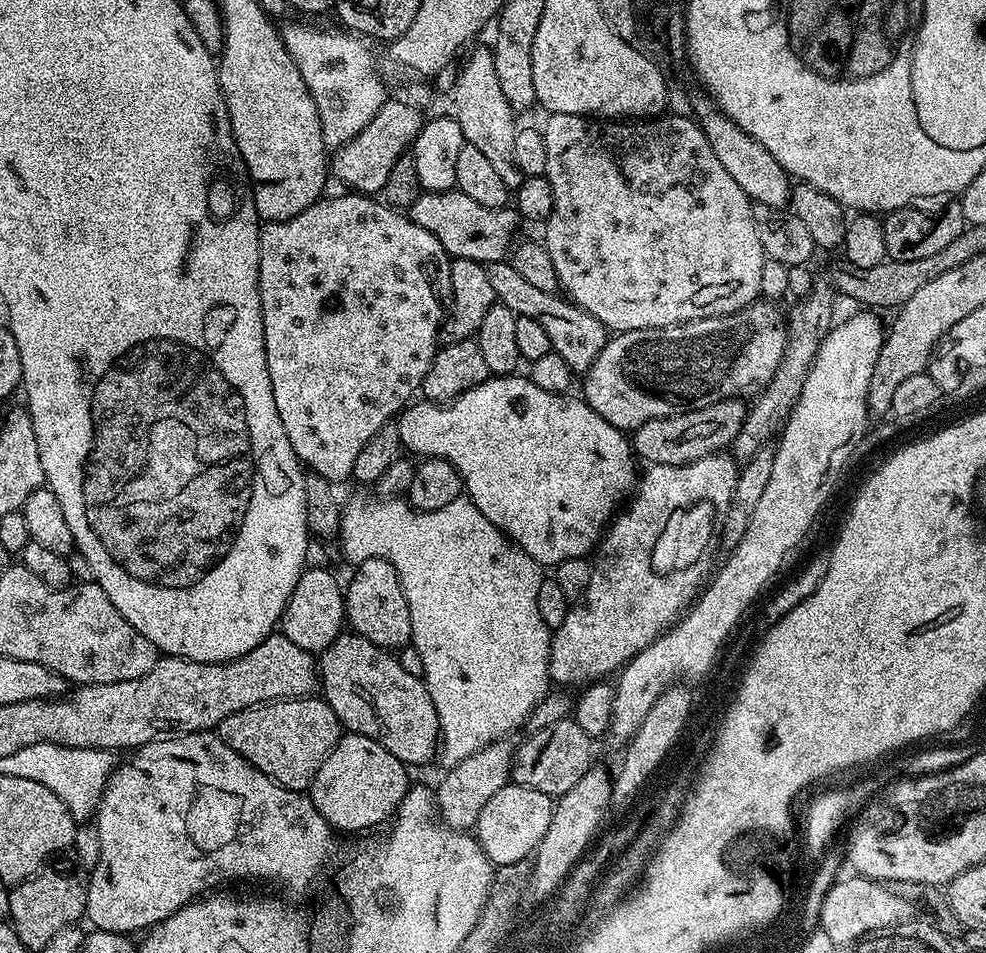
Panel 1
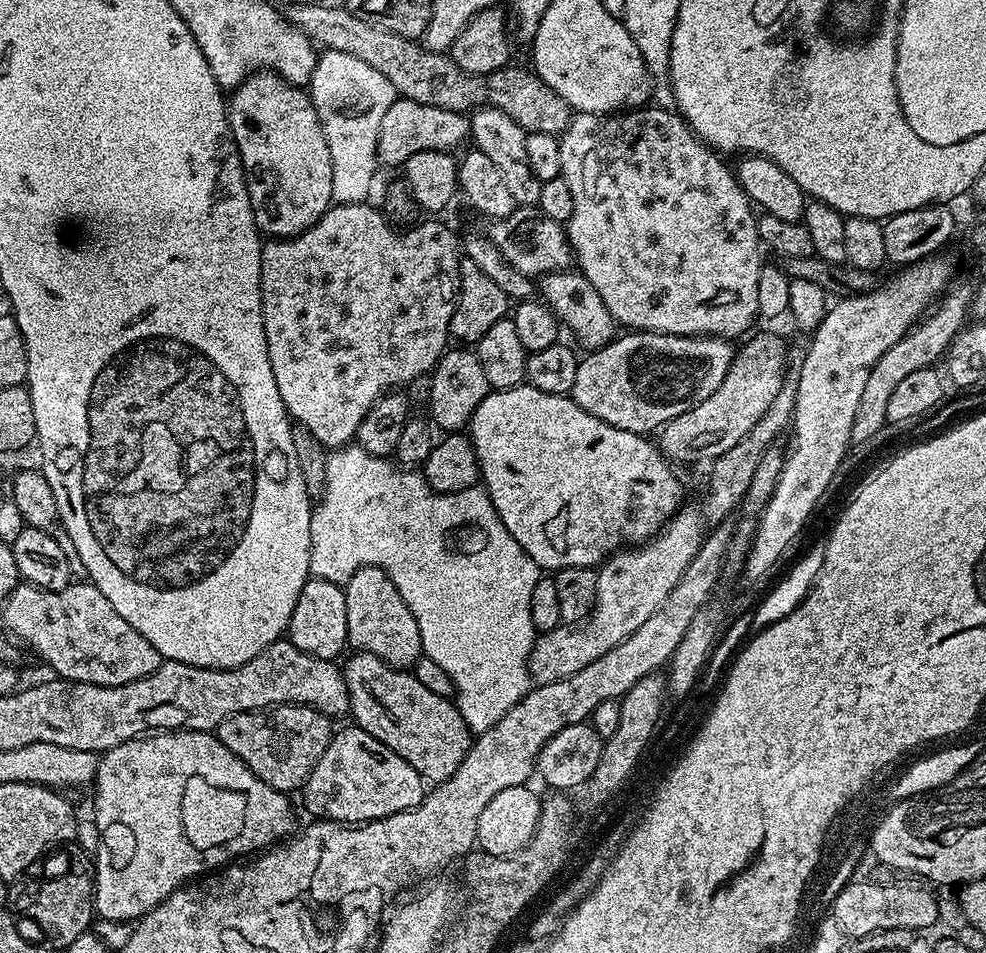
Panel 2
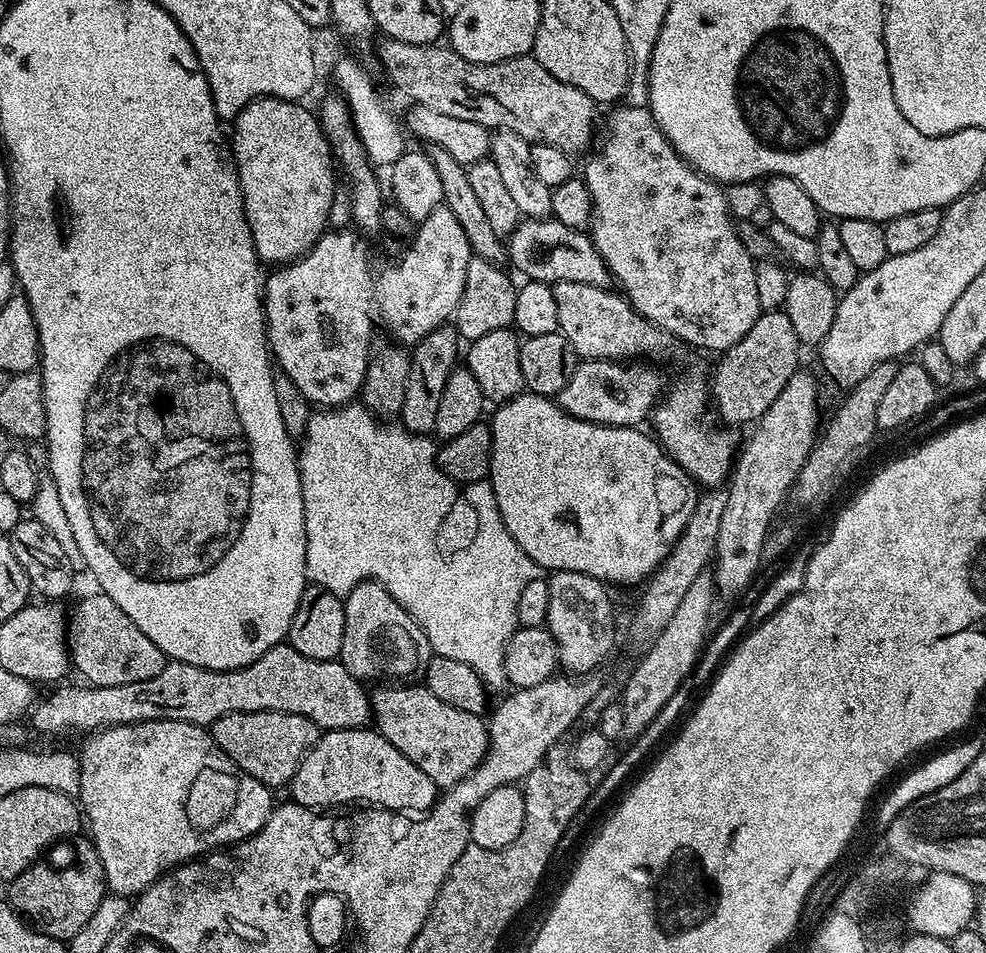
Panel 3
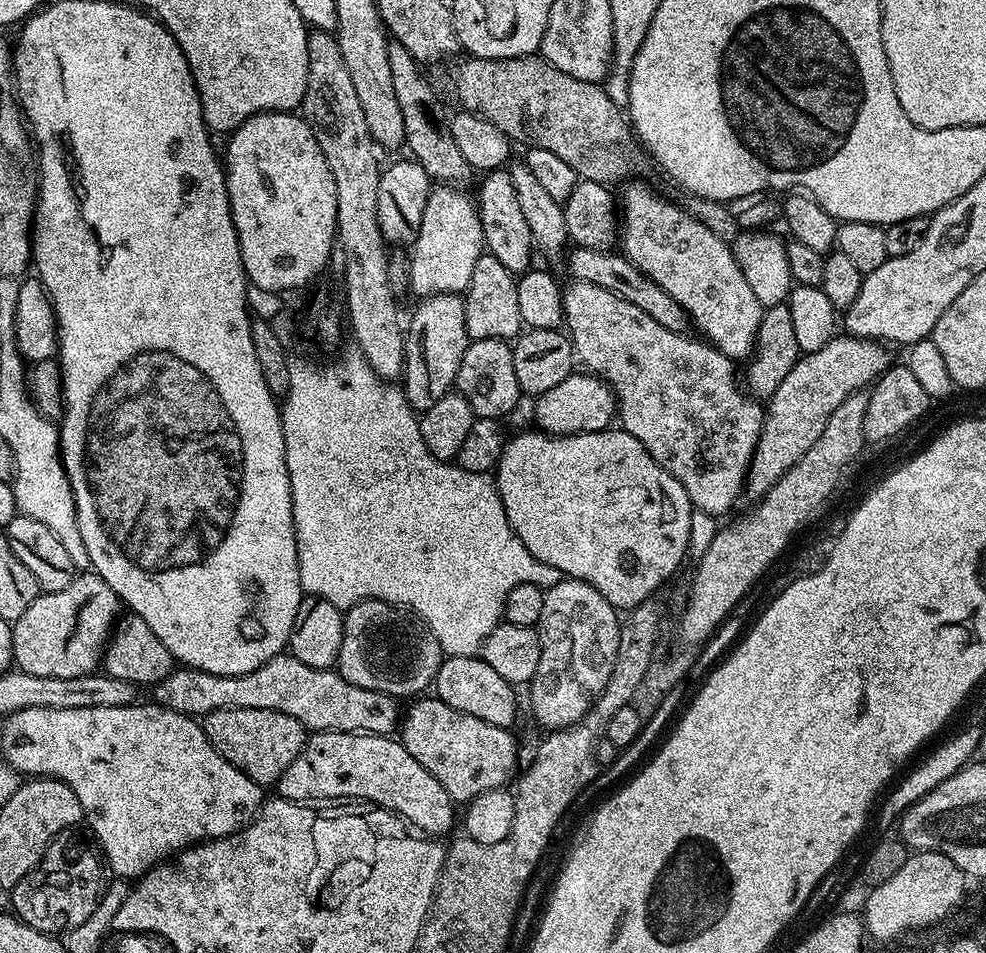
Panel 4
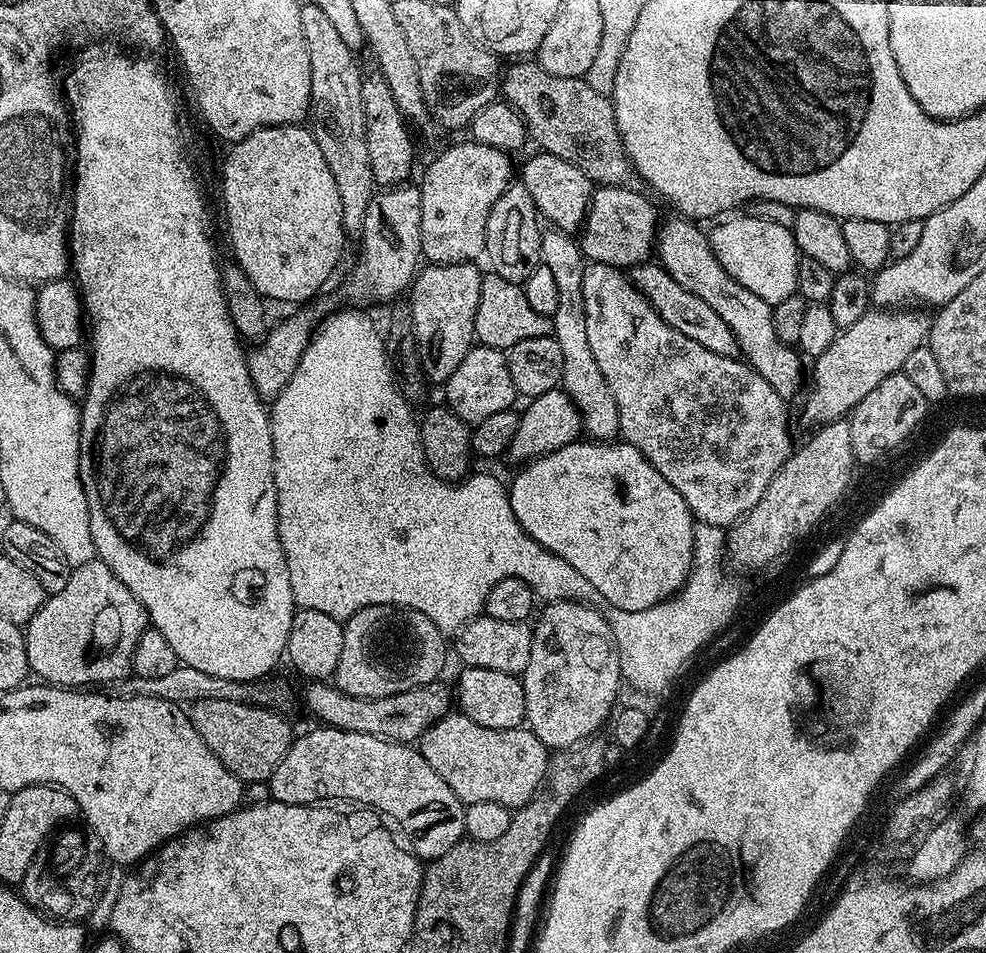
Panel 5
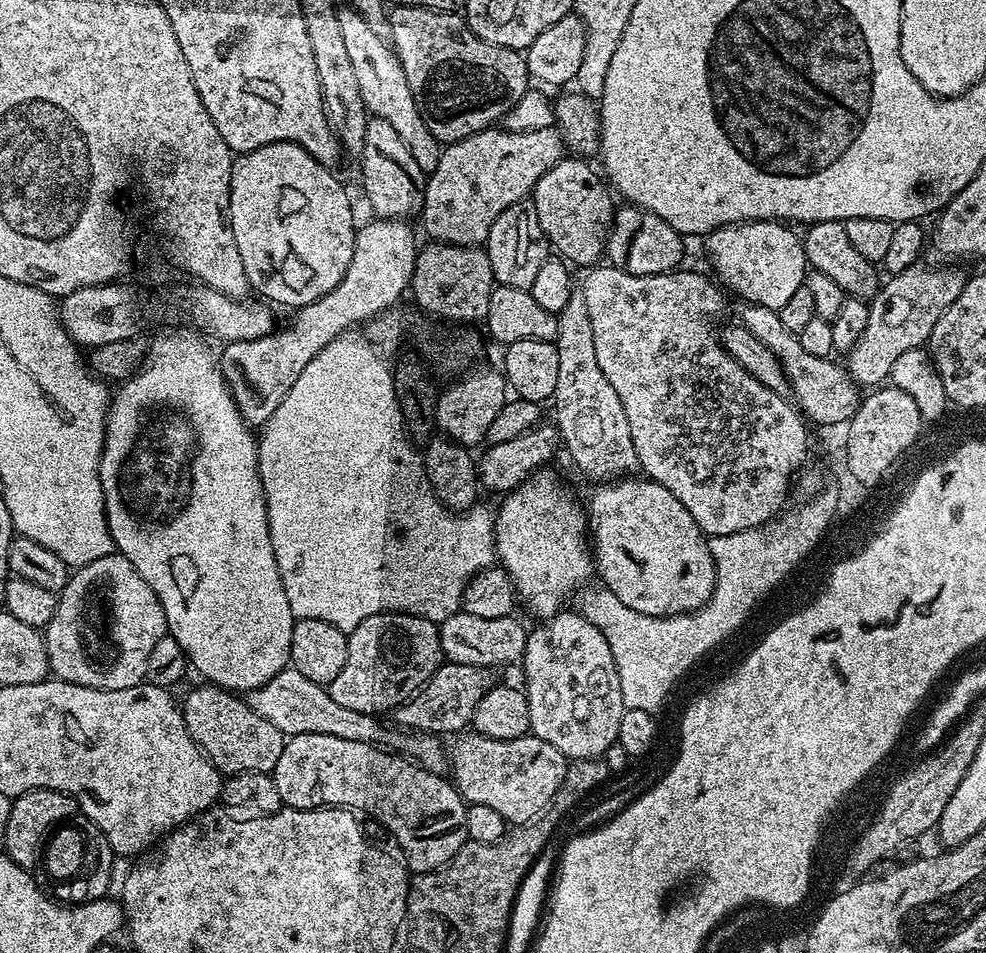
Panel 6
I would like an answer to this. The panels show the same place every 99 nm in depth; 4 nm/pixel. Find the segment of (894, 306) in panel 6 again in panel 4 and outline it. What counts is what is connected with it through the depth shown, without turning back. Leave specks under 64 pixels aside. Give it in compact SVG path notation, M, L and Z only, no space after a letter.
M837 334L822 350L801 355L800 360L782 378L782 386L774 390L766 404L764 429L758 438L752 464L748 468L747 495L759 498L767 494L790 466L818 442L818 434L826 430L830 414L850 398L850 394L863 392L875 385L890 366L889 349L876 340L865 340L862 336Z

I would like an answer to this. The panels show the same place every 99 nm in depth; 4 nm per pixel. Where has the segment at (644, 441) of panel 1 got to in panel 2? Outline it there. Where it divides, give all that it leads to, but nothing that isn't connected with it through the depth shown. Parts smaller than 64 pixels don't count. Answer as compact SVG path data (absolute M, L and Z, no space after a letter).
M760 332L751 336L743 341L745 344L741 348L739 345L735 349L730 370L726 378L722 378L722 386L718 386L710 398L678 414L678 418L659 429L658 447L665 460L677 465L696 464L699 460L711 462L726 454L726 450L730 450L734 442L739 442L758 422L758 418L766 414L789 375L788 348L776 332Z

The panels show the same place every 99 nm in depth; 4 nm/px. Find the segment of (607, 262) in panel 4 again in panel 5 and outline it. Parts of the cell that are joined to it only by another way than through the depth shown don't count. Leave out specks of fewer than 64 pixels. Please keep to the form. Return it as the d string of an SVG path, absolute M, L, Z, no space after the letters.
M659 262L635 264L634 267L627 269L626 275L632 281L632 285L644 295L646 302L654 306L654 310L660 315L662 322L666 322L666 326L674 326L678 334L686 334L686 338L698 342L698 346L706 346L706 350L714 354L722 354L731 360L740 356L740 347L730 326L726 326L726 322L722 322L722 317L710 305L702 302L698 294L674 282L663 264Z

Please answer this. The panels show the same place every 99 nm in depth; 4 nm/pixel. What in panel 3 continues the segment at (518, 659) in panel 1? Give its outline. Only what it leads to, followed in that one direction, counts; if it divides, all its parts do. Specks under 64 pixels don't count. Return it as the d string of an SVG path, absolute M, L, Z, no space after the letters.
M353 402L338 408L316 410L309 415L308 428L298 448L300 461L300 481L302 482L302 502L306 518L306 570L308 579L319 588L325 588L338 597L345 597L363 580L377 580L416 619L418 626L424 630L433 653L442 658L454 658L454 662L462 662L470 666L480 675L485 688L505 687L504 651L515 634L518 622L514 612L518 608L518 598L522 598L522 590L530 586L530 582L541 579L542 569L522 552L517 544L512 543L510 530L502 522L502 514L498 510L498 502L492 493L492 485L488 482L478 484L457 484L436 464L437 445L431 444L428 436L416 436L406 431L399 423L380 422L363 403Z

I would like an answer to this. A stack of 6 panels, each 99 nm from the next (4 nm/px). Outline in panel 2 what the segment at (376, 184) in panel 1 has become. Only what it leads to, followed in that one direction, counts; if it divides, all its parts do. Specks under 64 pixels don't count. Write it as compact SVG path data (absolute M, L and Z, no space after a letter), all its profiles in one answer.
M397 98L382 117L382 130L378 130L376 158L381 165L399 169L414 154L422 150L452 152L465 139L469 139L472 121L463 112L442 110L438 106L426 106L413 100Z

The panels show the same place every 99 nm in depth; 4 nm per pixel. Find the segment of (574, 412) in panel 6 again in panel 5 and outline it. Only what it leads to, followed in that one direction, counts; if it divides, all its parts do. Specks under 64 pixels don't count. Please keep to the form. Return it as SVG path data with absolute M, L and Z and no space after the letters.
M553 227L541 231L540 263L548 267L554 283L558 285L558 310L554 310L551 316L551 335L562 349L560 384L580 411L583 431L593 441L611 441L620 431L618 406L614 402L614 394L610 394L610 386L606 386L606 378L602 378L602 370L598 370L598 361L590 351L590 341L586 335L586 302L582 298L586 257L580 248L579 239L571 233Z

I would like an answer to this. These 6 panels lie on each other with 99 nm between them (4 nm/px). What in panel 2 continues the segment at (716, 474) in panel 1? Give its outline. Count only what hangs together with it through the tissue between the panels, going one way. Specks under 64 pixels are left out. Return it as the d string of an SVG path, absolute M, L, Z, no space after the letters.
M681 507L647 542L617 550L599 565L596 600L579 627L561 626L537 635L528 659L528 675L533 685L562 682L562 678L586 670L586 666L602 658L602 654L614 650L618 642L630 638L630 634L634 634L634 630L658 610L666 594L670 594L682 578L686 566L690 566L706 535L706 521L701 509L688 507Z

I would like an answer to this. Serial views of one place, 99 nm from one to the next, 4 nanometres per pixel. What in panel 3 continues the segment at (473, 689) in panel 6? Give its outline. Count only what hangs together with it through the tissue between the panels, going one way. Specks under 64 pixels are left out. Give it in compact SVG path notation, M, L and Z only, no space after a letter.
M281 642L275 644L270 650L266 650L266 654L262 654L262 658L258 658L253 664L250 666L246 666L245 668L239 668L238 670L230 670L229 672L219 672L218 670L206 670L202 666L190 666L186 662L178 662L177 660L173 660L171 662L165 663L164 669L162 670L162 674L158 674L155 678L146 678L146 682L130 682L130 686L110 686L109 688L93 688L91 686L83 686L84 688L60 688L57 687L55 690L57 692L52 692L48 697L41 699L39 703L33 707L30 713L30 721L32 720L32 724L37 728L40 732L84 732L83 734L91 734L102 728L113 728L114 726L118 726L119 724L137 724L138 722L150 722L151 720L177 720L178 722L190 722L191 724L199 724L201 726L210 726L215 720L218 718L222 718L222 714L230 714L231 712L289 712L290 714L302 714L302 718L310 718L313 722L316 723L316 727L321 730L331 730L333 732L337 732L338 730L346 730L347 728L362 728L365 727L372 720L372 702L370 699L370 692L361 681L357 680L355 676L349 674L346 670L346 666L340 663L339 659L335 660L315 660L314 658L306 658L306 654L298 654L298 650L294 650L291 644L287 642Z

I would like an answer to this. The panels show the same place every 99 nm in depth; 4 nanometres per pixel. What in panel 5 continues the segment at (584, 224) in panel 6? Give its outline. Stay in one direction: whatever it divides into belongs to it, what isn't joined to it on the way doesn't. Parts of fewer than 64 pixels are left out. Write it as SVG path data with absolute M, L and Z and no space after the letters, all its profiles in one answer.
M543 150L537 153L537 156L532 156L525 162L521 172L519 169L519 183L530 190L530 198L534 198L537 213L551 227L571 234L579 233L588 215L588 206L592 203L592 181L586 178L586 174L582 174L582 170L578 170L578 166Z

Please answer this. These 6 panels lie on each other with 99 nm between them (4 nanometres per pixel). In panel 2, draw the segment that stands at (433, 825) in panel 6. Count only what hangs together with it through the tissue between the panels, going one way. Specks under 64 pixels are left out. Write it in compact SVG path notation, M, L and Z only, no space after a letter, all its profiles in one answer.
M349 726L333 735L330 746L326 746L314 770L310 770L302 795L313 817L358 824L420 807L426 795L426 781L406 758L398 758L390 746L378 742L366 730Z

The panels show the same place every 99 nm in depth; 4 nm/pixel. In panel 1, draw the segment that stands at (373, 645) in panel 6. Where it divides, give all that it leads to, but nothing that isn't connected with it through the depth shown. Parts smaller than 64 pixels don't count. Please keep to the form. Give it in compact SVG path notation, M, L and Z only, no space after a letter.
M366 558L355 565L356 573L344 588L344 615L353 632L374 646L389 650L407 648L412 642L410 606L394 566L386 558Z

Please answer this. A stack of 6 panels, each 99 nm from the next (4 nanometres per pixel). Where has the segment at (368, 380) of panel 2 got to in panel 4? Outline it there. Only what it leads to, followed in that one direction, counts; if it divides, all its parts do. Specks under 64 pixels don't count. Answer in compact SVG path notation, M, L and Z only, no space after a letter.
M456 186L433 187L410 252L411 295L423 298L443 292L463 293L470 282L470 274L474 274L478 258L485 255L485 252L477 201L473 197L471 200L464 190Z

